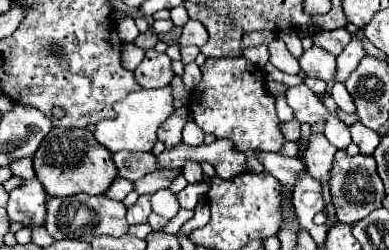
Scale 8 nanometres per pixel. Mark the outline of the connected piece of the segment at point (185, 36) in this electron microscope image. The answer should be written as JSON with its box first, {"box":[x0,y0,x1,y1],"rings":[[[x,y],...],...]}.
{"box":[179,21,207,47],"rings":[[[187,21],[183,25],[183,33],[179,37],[179,45],[197,45],[197,47],[203,47],[205,45],[205,39],[207,39],[207,31],[205,27],[199,23],[199,21]]]}

